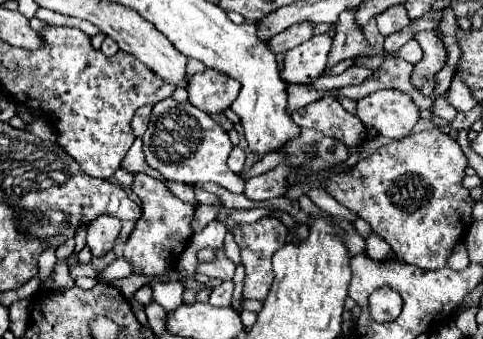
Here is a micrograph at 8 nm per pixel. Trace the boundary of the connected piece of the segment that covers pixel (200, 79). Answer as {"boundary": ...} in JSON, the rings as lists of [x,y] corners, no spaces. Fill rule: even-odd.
{"boundary":[[[207,67],[205,71],[191,77],[187,91],[191,105],[211,115],[231,107],[231,103],[239,95],[239,81]]]}

